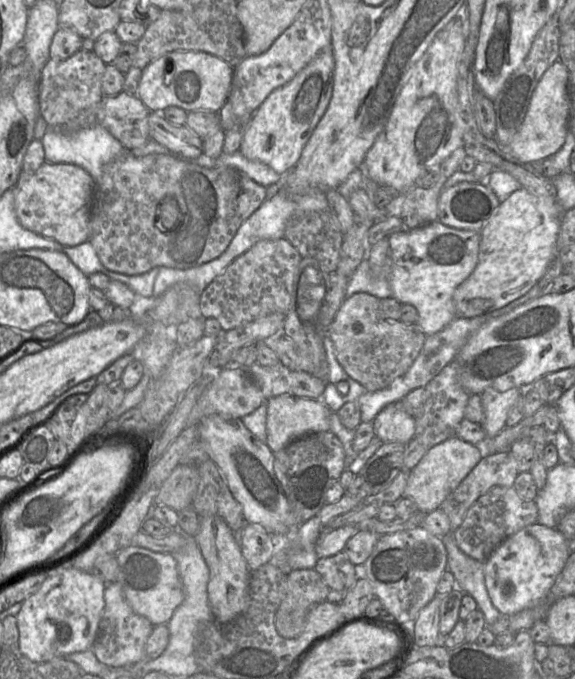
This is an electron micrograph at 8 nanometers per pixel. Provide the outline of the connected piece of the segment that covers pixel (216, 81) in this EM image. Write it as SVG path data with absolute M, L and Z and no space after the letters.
M173 51L151 62L143 71L136 95L150 110L162 112L170 106L186 112L219 112L230 92L234 68L203 51Z

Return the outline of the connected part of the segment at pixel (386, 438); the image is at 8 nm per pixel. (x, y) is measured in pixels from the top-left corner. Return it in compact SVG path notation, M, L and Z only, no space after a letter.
M400 401L384 407L374 418L375 434L383 443L408 444L415 435L415 419L401 406Z

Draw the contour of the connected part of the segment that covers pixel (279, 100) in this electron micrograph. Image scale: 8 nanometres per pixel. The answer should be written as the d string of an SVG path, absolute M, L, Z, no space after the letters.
M330 45L293 79L269 94L249 121L239 151L247 159L266 164L281 176L286 175L299 160L328 107L333 92L334 69Z

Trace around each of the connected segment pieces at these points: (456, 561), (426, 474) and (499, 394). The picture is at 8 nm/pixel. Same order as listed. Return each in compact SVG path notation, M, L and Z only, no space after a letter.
M451 534L442 539L447 551L447 569L456 579L456 587L472 596L484 614L486 626L491 626L501 615L494 607L485 585L485 564L464 554Z
M457 436L451 437L428 449L409 472L403 497L411 499L419 511L430 513L440 507L482 458L481 445L470 444Z
M517 387L506 391L487 388L480 394L485 413L482 426L487 437L496 436L506 427L509 411L521 394L522 389Z

